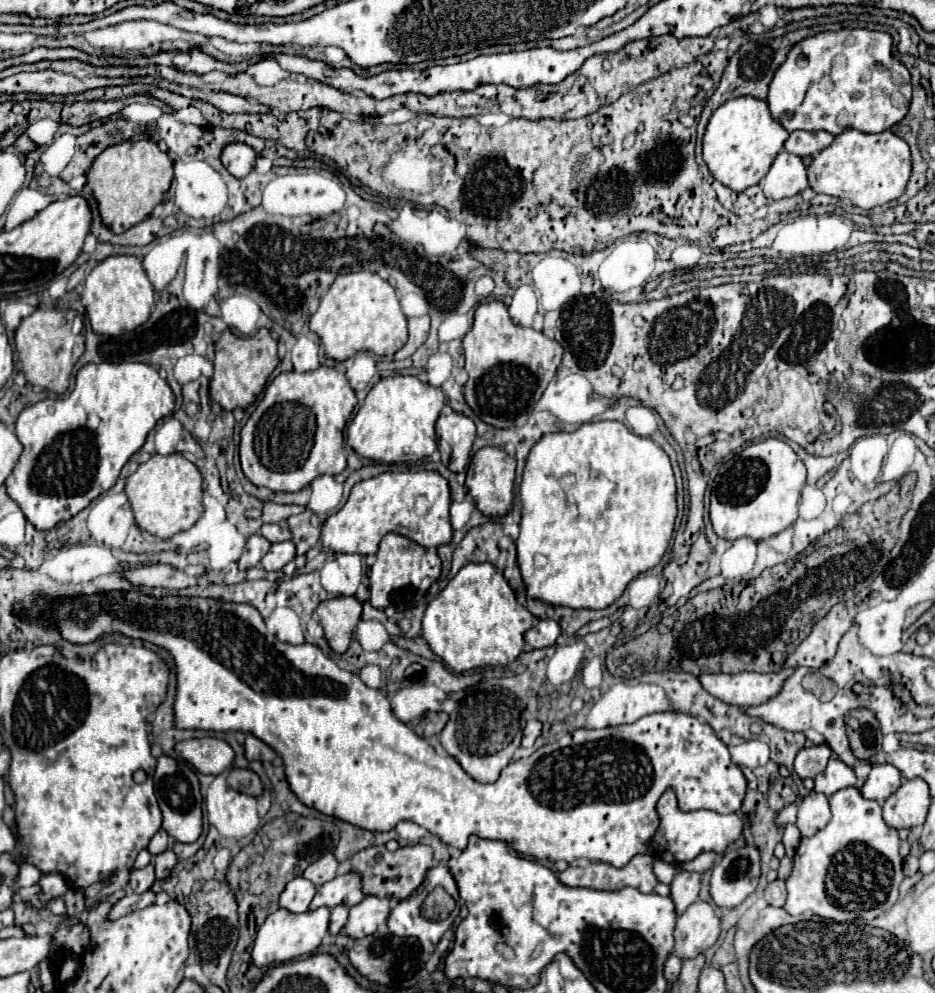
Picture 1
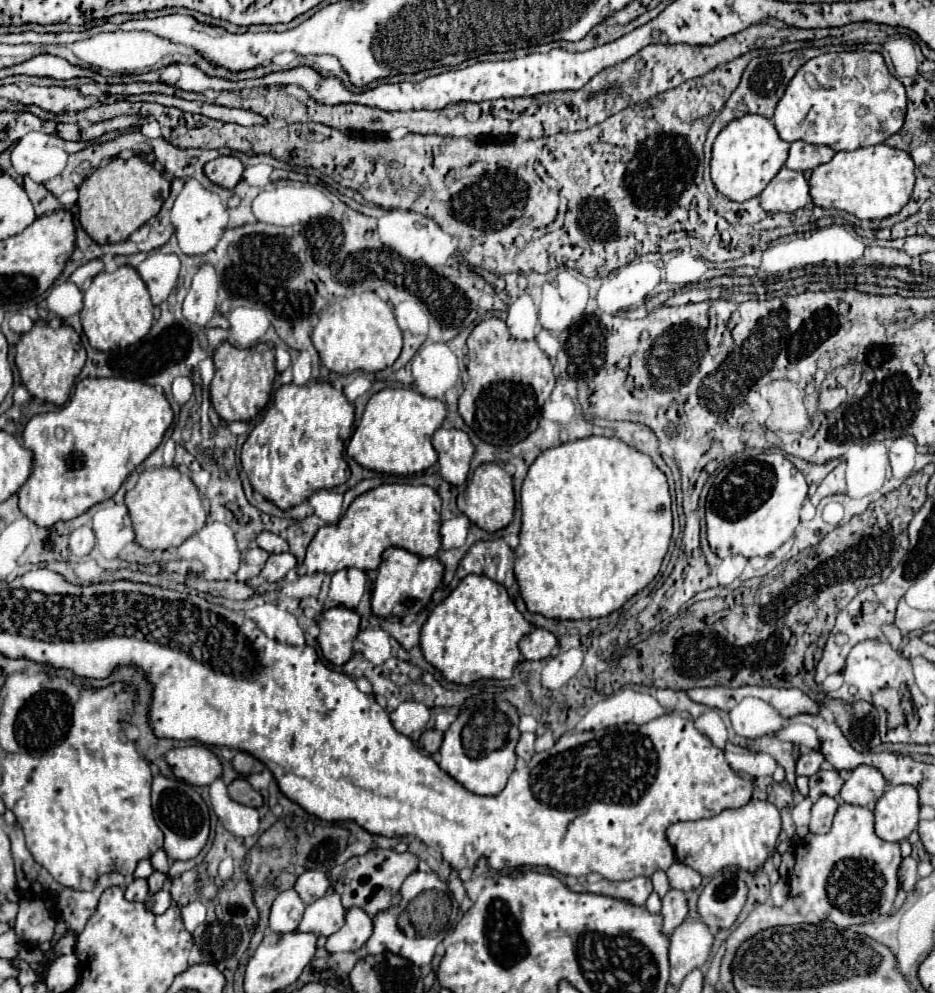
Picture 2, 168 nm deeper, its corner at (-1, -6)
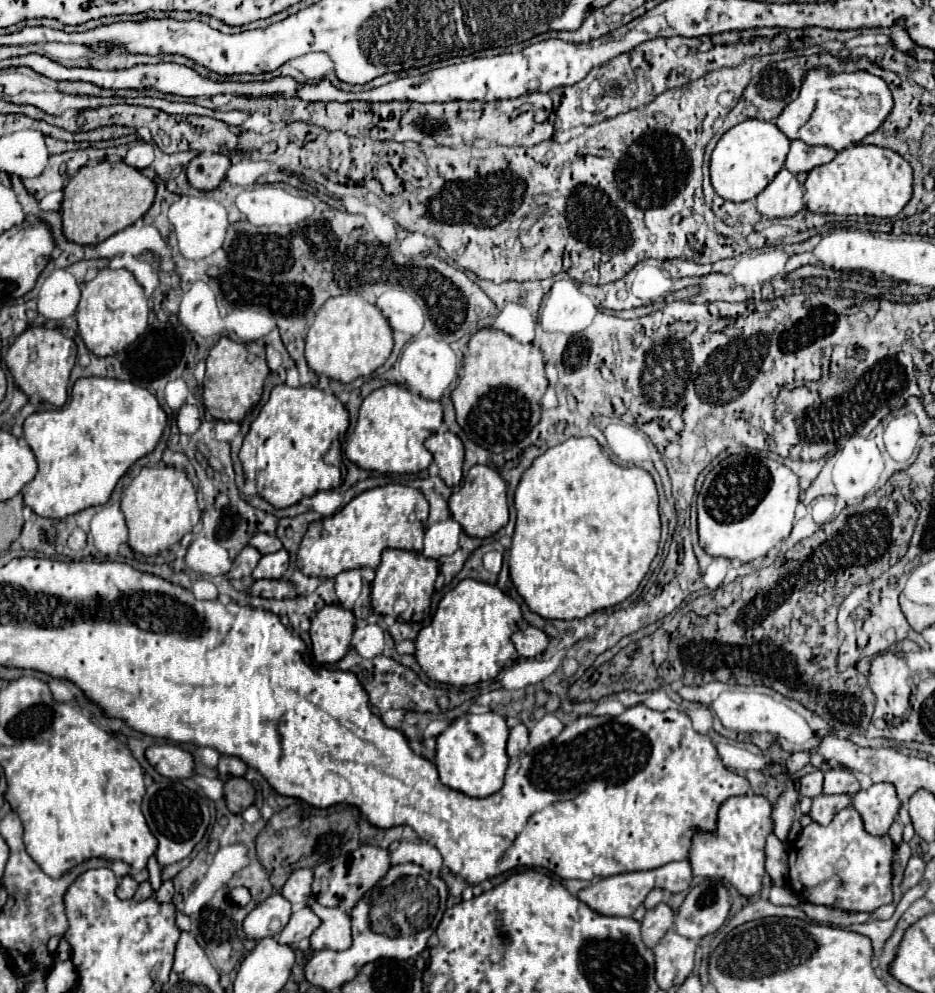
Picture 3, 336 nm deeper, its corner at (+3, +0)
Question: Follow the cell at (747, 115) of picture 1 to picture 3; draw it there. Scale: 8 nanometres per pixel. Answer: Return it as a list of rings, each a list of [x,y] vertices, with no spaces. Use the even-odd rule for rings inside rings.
[[[746,119],[728,129],[716,143],[710,157],[710,177],[714,191],[728,201],[750,201],[754,199],[782,169],[788,155],[788,137],[770,121]]]

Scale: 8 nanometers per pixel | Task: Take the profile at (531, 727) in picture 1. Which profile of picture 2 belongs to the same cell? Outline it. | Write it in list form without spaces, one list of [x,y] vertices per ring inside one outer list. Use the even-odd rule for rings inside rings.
[[[522,733],[520,741],[516,745],[516,755],[524,761],[530,761],[534,755],[534,741],[536,741],[534,733]]]

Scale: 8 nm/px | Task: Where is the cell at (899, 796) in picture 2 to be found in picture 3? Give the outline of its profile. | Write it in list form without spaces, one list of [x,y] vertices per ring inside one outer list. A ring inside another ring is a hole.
[[[874,783],[872,787],[856,793],[854,809],[862,815],[864,827],[870,835],[886,835],[898,817],[900,799],[894,785]]]

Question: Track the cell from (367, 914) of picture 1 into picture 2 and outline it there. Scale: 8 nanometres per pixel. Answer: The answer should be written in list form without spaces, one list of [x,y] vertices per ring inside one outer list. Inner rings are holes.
[[[352,907],[346,911],[346,923],[326,939],[326,951],[358,951],[372,935],[372,917],[362,909]]]

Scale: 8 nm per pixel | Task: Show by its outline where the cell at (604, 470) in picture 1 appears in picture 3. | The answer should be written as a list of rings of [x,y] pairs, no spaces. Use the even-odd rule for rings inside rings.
[[[570,437],[568,441],[550,447],[546,453],[534,459],[534,463],[524,471],[520,477],[520,483],[516,487],[516,531],[512,537],[512,547],[510,547],[510,579],[516,585],[520,597],[528,603],[530,611],[538,613],[540,617],[546,619],[582,619],[594,611],[616,607],[624,599],[628,599],[638,585],[642,583],[644,575],[650,569],[650,563],[654,561],[658,553],[658,543],[660,543],[660,513],[658,513],[658,491],[652,475],[646,469],[640,467],[622,467],[616,465],[602,449],[602,445],[594,437]]]

